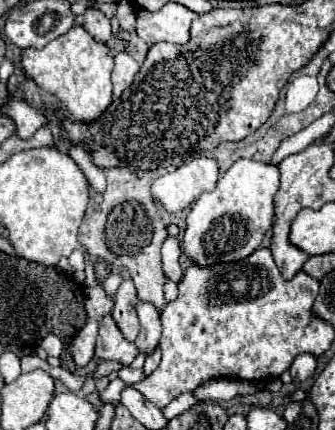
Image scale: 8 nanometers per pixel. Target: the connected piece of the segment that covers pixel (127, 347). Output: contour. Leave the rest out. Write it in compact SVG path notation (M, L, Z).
M109 314L99 324L95 354L101 360L117 360L117 362L129 366L135 360L135 356L139 354L139 350L137 350L137 346L133 342L127 342L125 340L125 336L117 328L113 316Z

